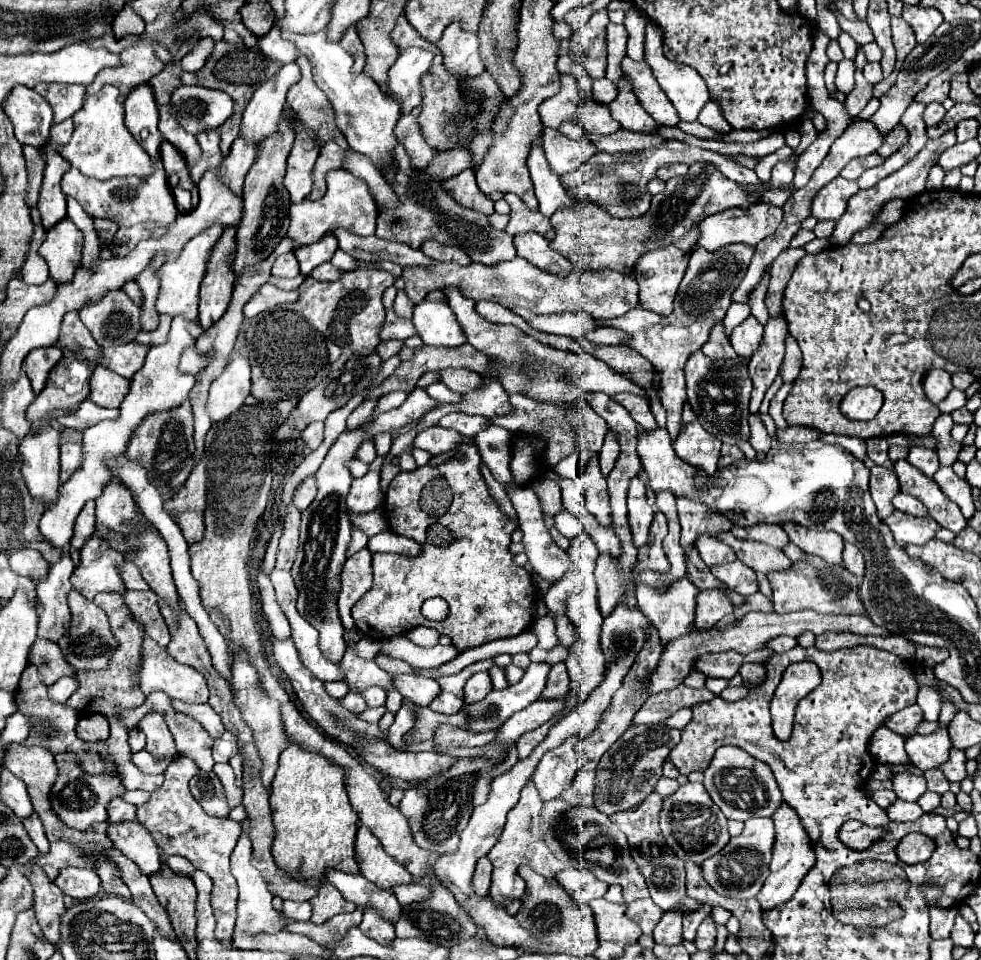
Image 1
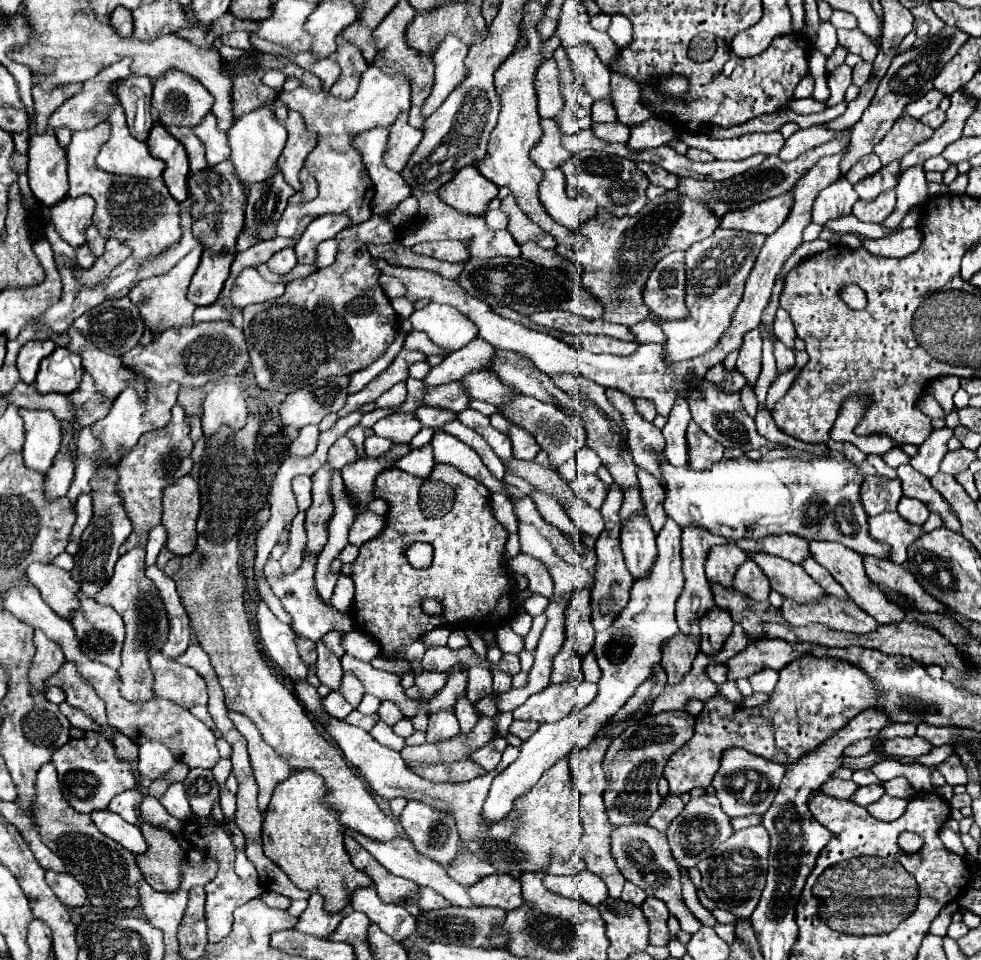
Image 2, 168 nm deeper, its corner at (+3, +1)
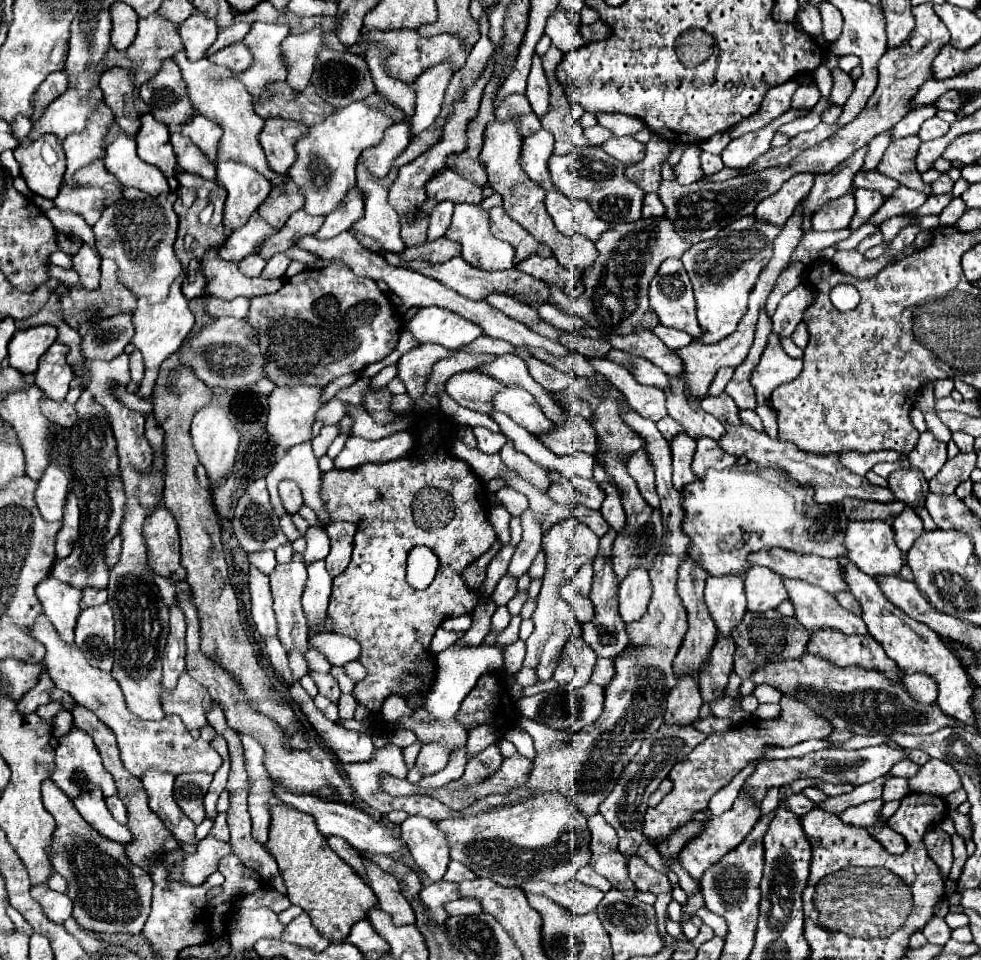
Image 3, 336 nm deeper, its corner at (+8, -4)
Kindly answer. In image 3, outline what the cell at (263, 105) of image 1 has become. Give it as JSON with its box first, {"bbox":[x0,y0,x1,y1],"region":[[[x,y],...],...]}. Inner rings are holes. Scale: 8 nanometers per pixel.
{"bbox":[216,161,272,231],"region":[[[216,161],[216,167],[218,167],[216,181],[228,193],[224,207],[224,227],[228,231],[236,231],[246,225],[250,215],[268,197],[272,185],[254,169],[242,163]]]}

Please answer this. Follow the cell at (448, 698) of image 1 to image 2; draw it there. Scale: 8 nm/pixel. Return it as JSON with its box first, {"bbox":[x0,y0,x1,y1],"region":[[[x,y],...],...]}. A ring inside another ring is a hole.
{"bbox":[427,710,459,742],"region":[[[439,710],[439,712],[429,714],[427,742],[439,742],[455,734],[459,734],[459,722],[451,710]]]}

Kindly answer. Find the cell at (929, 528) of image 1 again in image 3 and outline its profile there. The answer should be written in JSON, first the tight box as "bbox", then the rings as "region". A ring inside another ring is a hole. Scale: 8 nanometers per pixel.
{"bbox":[844,523,902,577],"region":[[[856,523],[846,527],[844,547],[846,559],[870,577],[894,575],[902,569],[902,553],[898,551],[888,523]]]}

